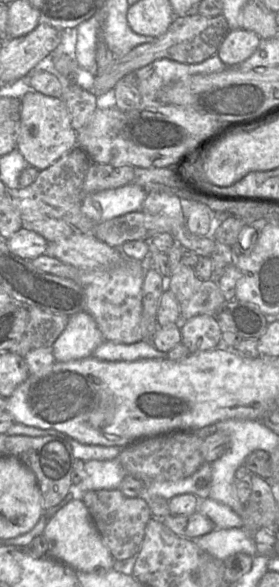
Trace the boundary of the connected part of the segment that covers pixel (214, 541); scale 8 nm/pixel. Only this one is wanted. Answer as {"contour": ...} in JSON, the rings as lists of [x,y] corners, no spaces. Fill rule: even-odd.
{"contour":[[[215,528],[204,536],[192,540],[201,550],[219,560],[236,553],[245,553],[253,557],[258,555],[252,535],[244,528]]]}

